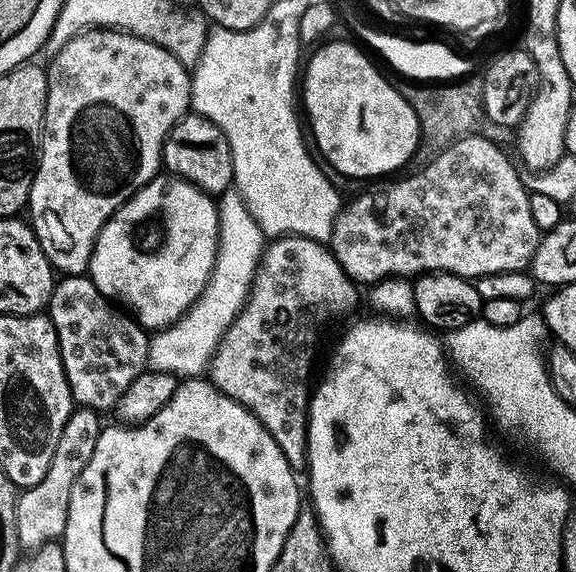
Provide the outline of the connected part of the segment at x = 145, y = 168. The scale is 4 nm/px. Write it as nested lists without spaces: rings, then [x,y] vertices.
[[[115,29],[84,30],[75,36],[68,44],[62,46],[57,55],[51,56],[47,64],[48,96],[44,110],[44,133],[40,141],[40,150],[36,160],[36,175],[32,178],[32,188],[26,208],[27,214],[32,214],[30,226],[36,232],[38,241],[51,261],[53,268],[64,275],[83,275],[87,272],[88,263],[92,259],[92,251],[96,248],[96,239],[106,225],[106,221],[118,210],[124,202],[138,189],[146,186],[150,180],[155,179],[162,171],[164,157],[164,142],[170,129],[183,115],[189,114],[192,102],[192,77],[189,68],[179,63],[178,57],[171,55],[166,48],[136,36],[129,31]]]

